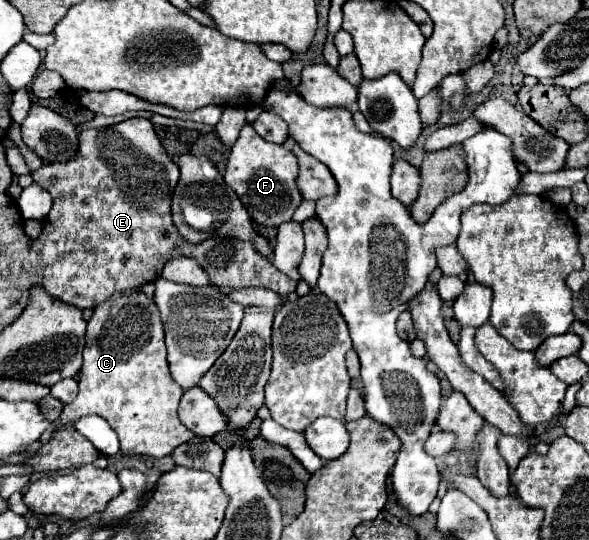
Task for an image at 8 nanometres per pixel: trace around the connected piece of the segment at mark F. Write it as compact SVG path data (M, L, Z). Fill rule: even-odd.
M246 125L240 131L238 141L230 149L230 157L226 163L224 181L236 191L244 207L248 209L254 223L278 227L292 219L296 207L302 201L302 195L294 183L298 175L298 161L284 145L270 143L262 139L252 125Z

